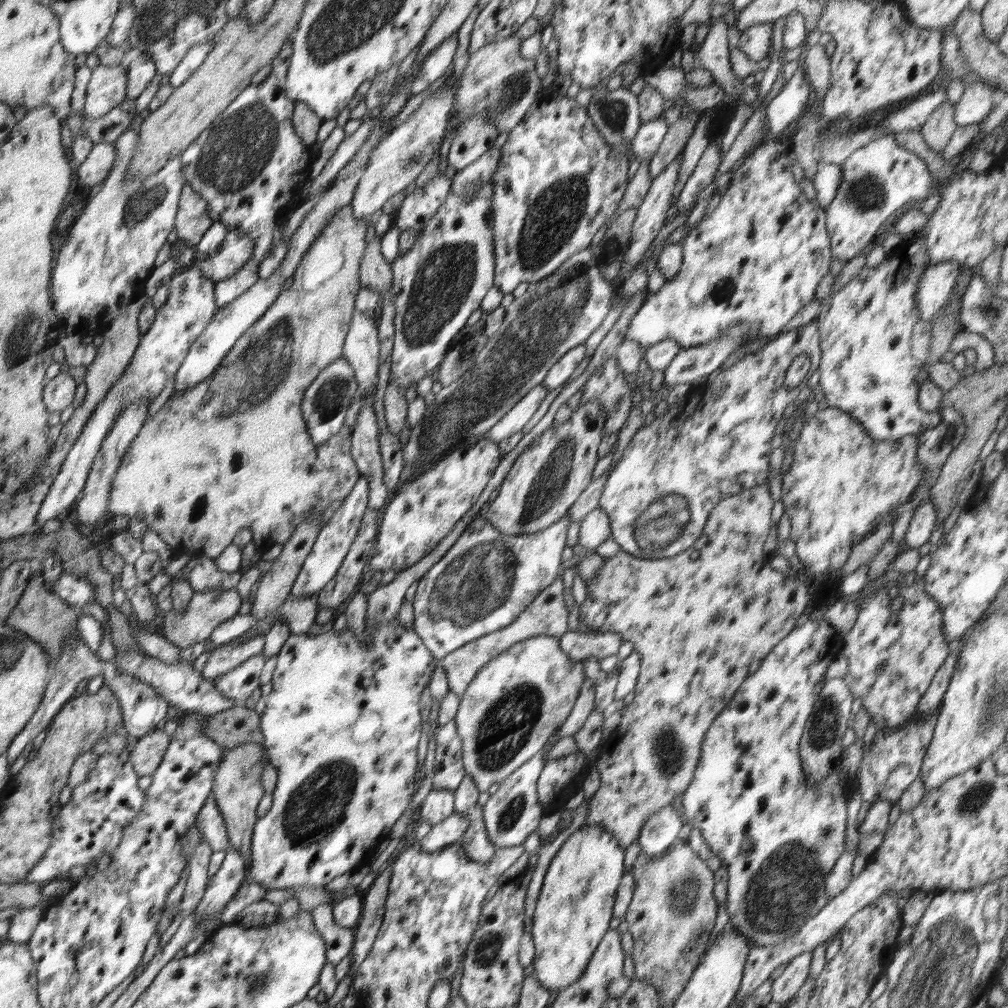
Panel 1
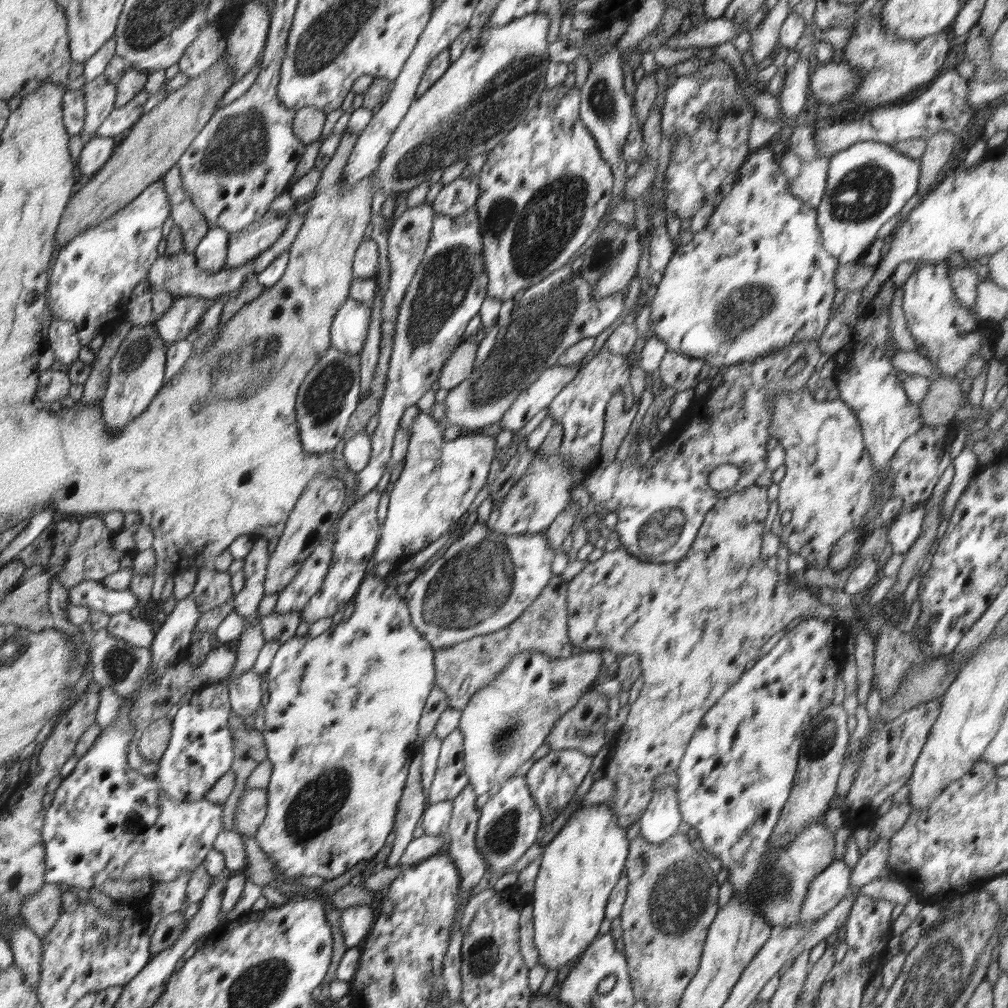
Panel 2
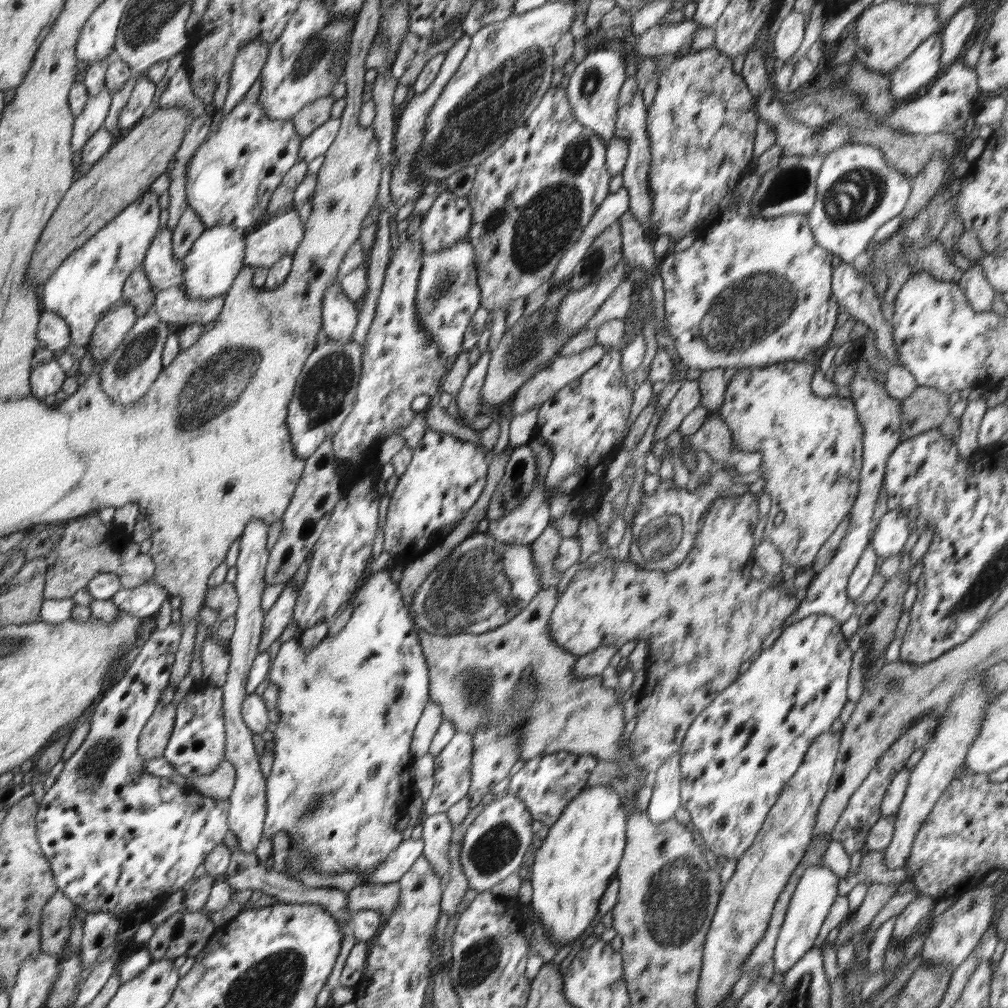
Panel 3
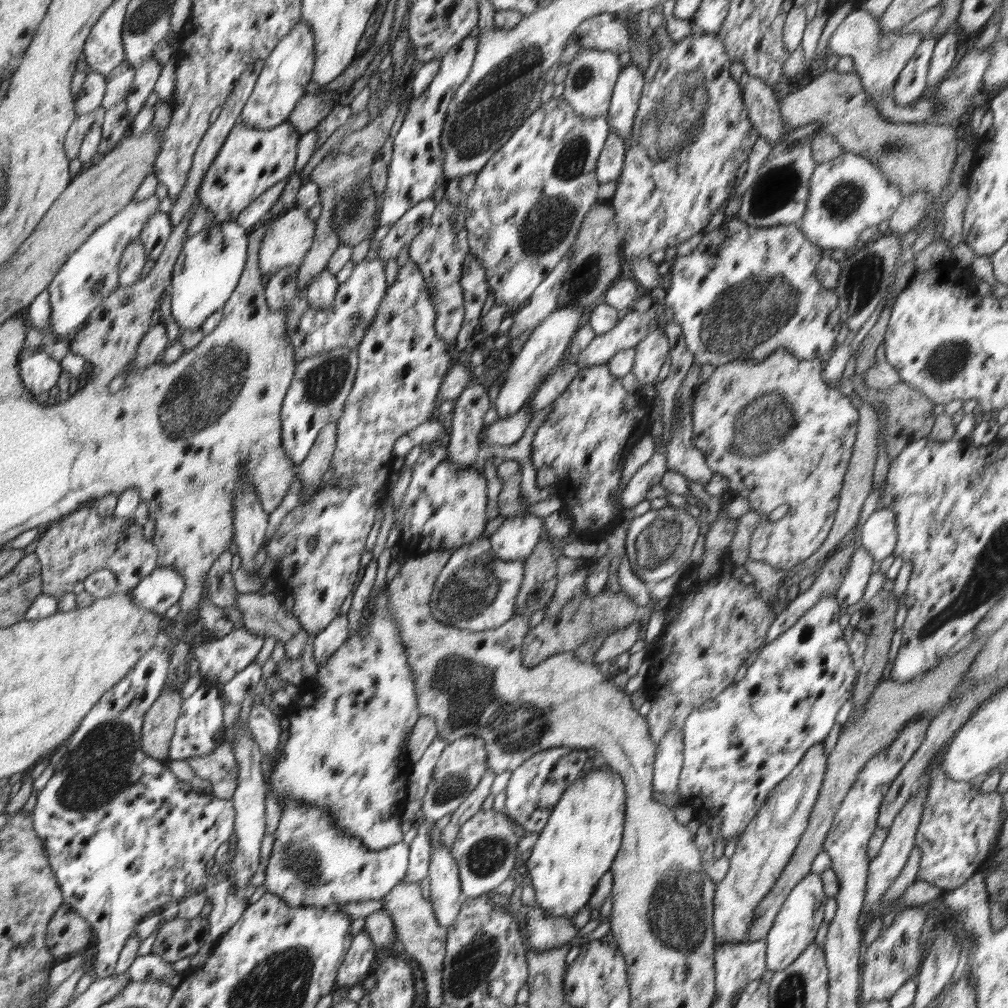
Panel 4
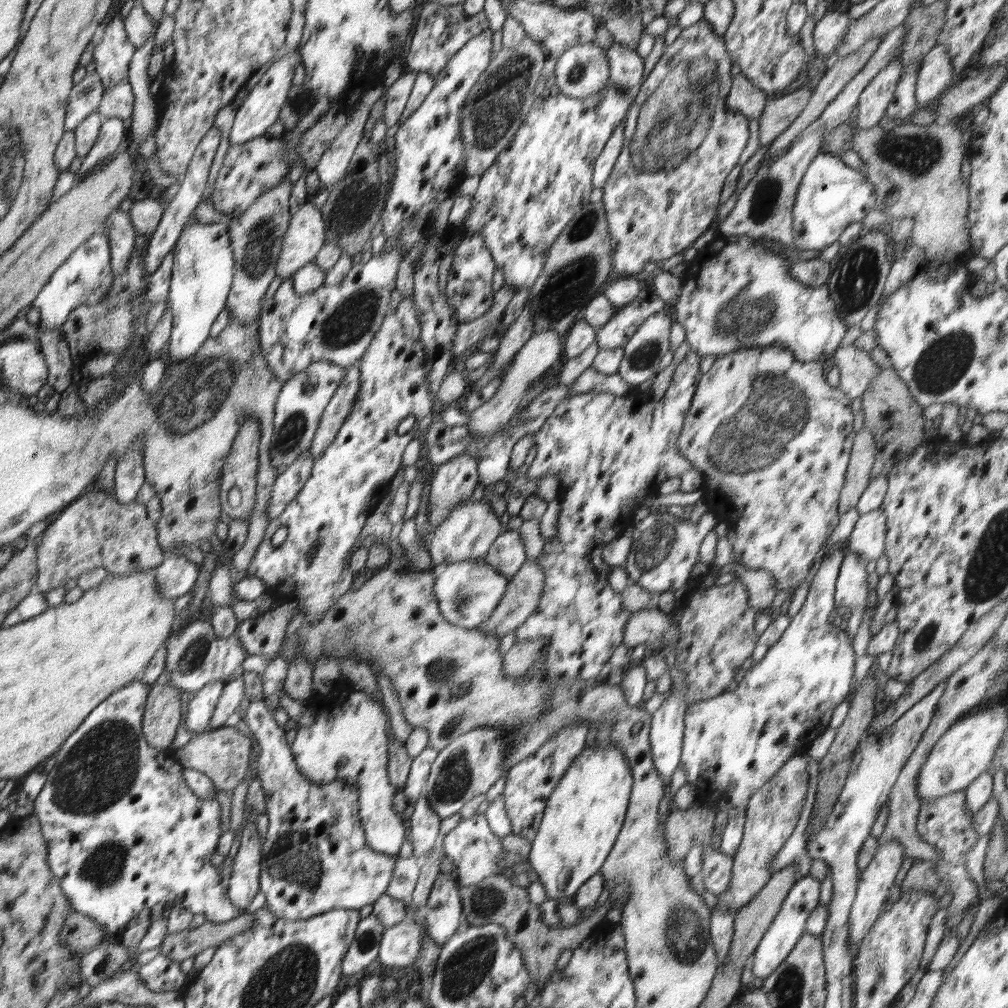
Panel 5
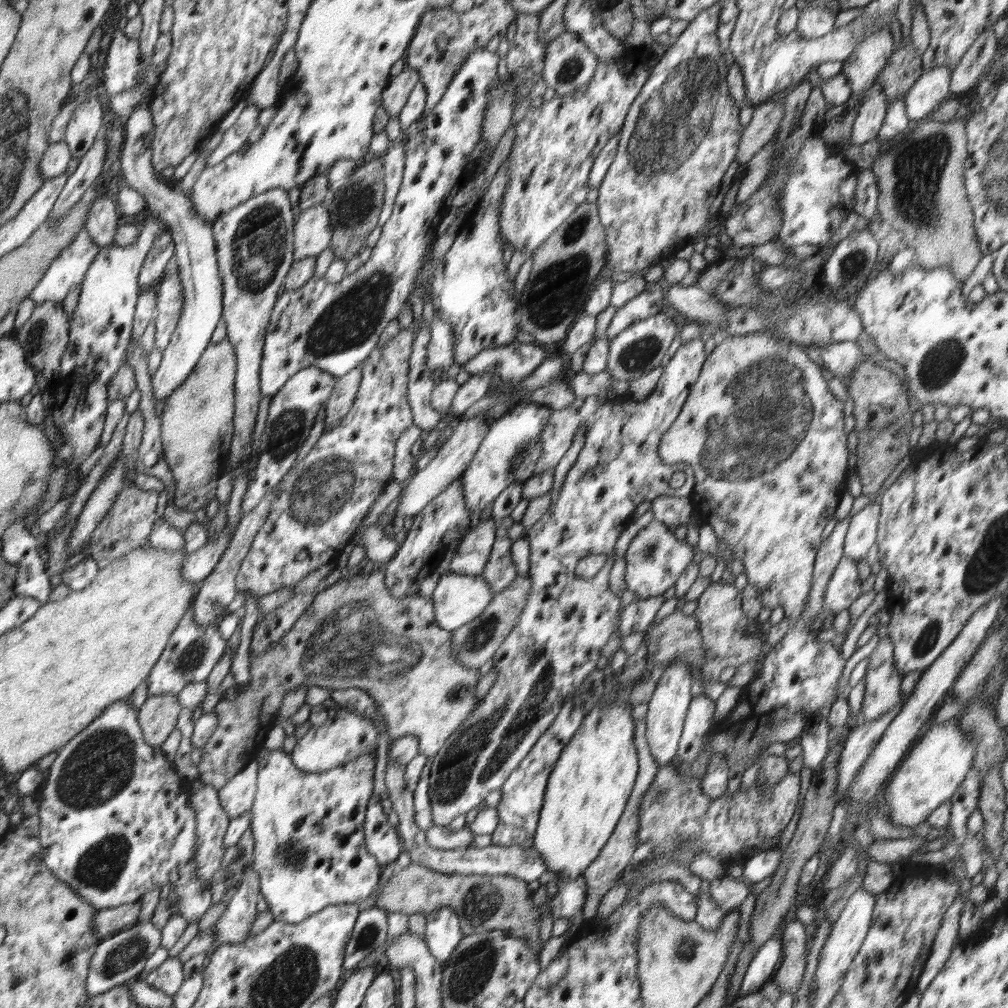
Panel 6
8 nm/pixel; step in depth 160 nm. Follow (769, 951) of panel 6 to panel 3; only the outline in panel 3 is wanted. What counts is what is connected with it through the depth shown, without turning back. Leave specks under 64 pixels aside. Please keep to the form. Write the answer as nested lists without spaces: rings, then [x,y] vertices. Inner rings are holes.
[[[812,865],[804,870],[792,900],[786,909],[786,914],[779,928],[779,933],[773,950],[775,972],[785,973],[794,966],[813,946],[818,938],[824,919],[828,916],[832,904],[838,898],[838,884],[841,877],[829,868]]]

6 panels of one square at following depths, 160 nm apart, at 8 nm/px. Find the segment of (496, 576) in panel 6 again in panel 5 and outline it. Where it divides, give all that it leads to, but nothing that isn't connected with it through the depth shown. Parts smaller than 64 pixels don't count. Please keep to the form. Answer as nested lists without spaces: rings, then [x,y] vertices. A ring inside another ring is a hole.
[[[505,528],[491,544],[485,557],[485,562],[506,578],[513,577],[526,561],[525,547],[519,531],[508,531]]]

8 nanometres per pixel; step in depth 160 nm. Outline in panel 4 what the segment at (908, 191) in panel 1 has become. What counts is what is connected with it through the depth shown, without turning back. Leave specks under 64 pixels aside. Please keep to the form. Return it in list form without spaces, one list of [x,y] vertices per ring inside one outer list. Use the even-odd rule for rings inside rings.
[[[845,151],[813,170],[806,208],[798,223],[808,242],[824,248],[852,249],[865,228],[889,219],[898,208],[903,196],[899,188],[888,182],[881,169],[858,153]]]

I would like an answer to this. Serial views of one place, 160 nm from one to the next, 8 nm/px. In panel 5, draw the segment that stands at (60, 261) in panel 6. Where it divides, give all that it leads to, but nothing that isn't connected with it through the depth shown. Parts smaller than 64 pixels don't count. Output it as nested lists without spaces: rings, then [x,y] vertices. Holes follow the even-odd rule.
[[[97,232],[61,264],[31,305],[40,310],[40,327],[61,329],[77,308],[99,304],[113,288],[113,280],[110,243],[103,232]]]

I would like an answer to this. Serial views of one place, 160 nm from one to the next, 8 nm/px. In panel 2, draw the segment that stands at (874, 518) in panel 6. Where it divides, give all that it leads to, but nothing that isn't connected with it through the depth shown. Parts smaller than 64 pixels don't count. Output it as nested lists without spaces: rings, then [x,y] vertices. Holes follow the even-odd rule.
[[[920,506],[908,514],[895,517],[895,522],[887,532],[887,542],[892,545],[894,554],[905,554],[912,548],[920,534],[925,513],[924,507]]]

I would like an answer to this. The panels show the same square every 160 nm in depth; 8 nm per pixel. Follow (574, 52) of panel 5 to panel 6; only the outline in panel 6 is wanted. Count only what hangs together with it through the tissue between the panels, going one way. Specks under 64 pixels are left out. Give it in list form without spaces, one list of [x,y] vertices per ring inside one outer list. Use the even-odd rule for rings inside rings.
[[[566,31],[545,48],[541,87],[552,88],[556,95],[571,95],[592,82],[598,61],[584,41]]]

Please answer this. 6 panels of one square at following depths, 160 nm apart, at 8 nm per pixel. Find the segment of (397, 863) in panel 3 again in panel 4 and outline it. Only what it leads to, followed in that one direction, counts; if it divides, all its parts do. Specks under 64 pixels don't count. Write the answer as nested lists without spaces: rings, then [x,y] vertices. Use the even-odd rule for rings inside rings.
[[[290,801],[282,805],[282,817],[276,828],[275,842],[266,862],[264,888],[278,896],[290,908],[316,907],[329,909],[334,904],[348,904],[353,901],[384,899],[407,873],[409,844],[400,841],[381,851],[366,850],[358,838],[349,839],[342,832],[336,832],[334,820],[322,812],[322,808],[310,808],[306,803]]]

